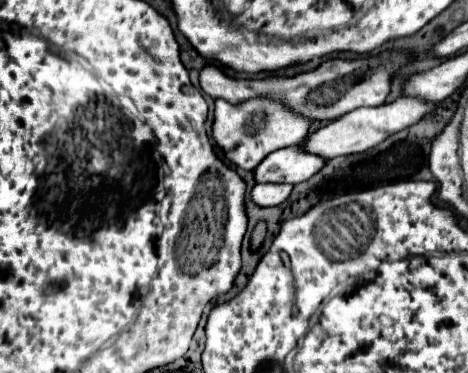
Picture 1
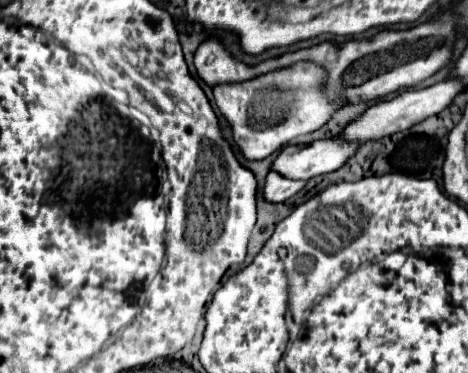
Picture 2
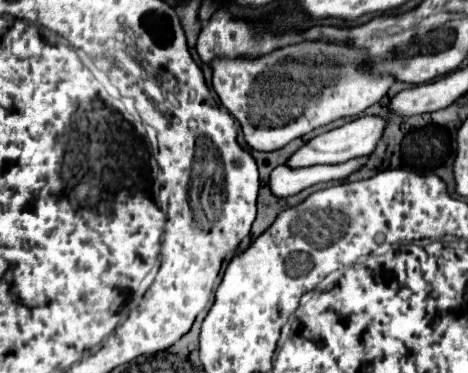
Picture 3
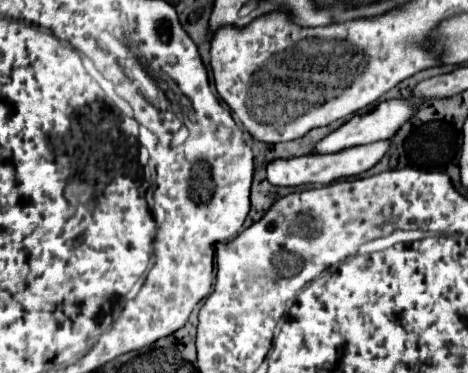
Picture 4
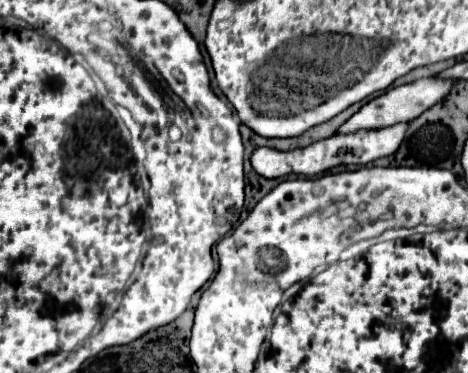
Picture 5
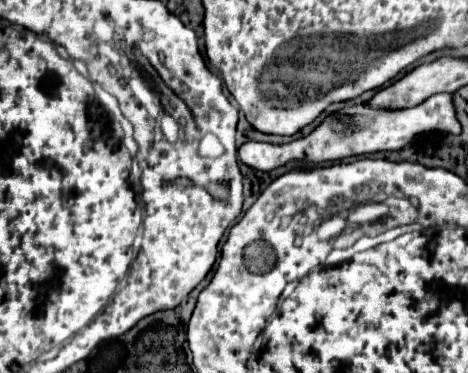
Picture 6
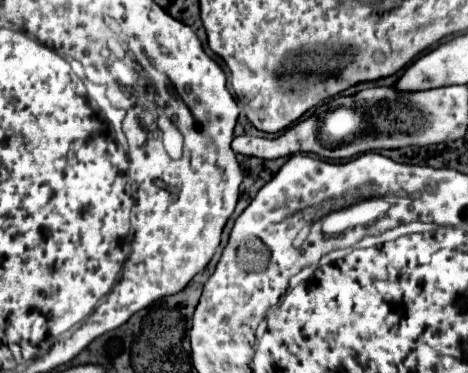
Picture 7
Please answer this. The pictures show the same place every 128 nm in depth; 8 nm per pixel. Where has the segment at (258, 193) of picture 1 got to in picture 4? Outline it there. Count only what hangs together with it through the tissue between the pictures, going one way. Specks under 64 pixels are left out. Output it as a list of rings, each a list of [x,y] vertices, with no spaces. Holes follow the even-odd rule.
[[[388,140],[382,142],[374,142],[374,144],[366,144],[366,146],[356,146],[356,148],[348,148],[342,150],[338,154],[326,154],[326,156],[298,156],[298,158],[290,158],[290,160],[274,160],[268,164],[266,172],[268,172],[268,182],[274,186],[302,186],[302,184],[330,184],[342,178],[352,178],[358,176],[366,170],[370,170],[390,148]]]

